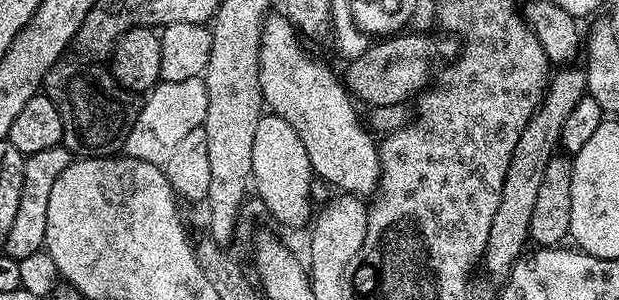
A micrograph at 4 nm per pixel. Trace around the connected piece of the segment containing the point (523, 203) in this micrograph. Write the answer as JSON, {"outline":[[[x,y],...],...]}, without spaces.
{"outline":[[[566,64],[551,73],[550,83],[546,85],[546,95],[542,97],[542,103],[532,116],[532,120],[528,120],[516,144],[516,152],[512,156],[504,188],[500,192],[500,208],[496,208],[496,216],[492,220],[492,232],[488,236],[484,255],[491,283],[505,283],[530,242],[532,211],[536,204],[536,196],[540,193],[540,180],[544,180],[544,168],[548,168],[550,159],[555,157],[557,150],[554,149],[559,149],[564,124],[568,124],[572,108],[576,108],[576,104],[580,104],[580,100],[587,97],[586,71],[579,67],[577,70],[576,67],[574,64]]]}

